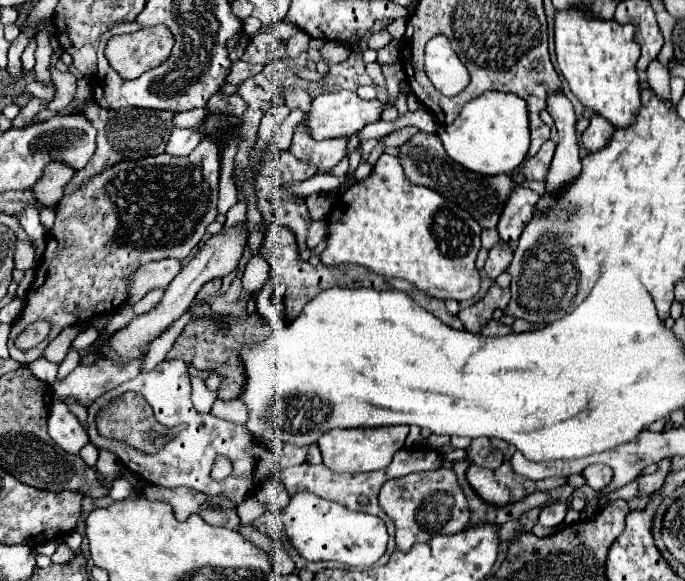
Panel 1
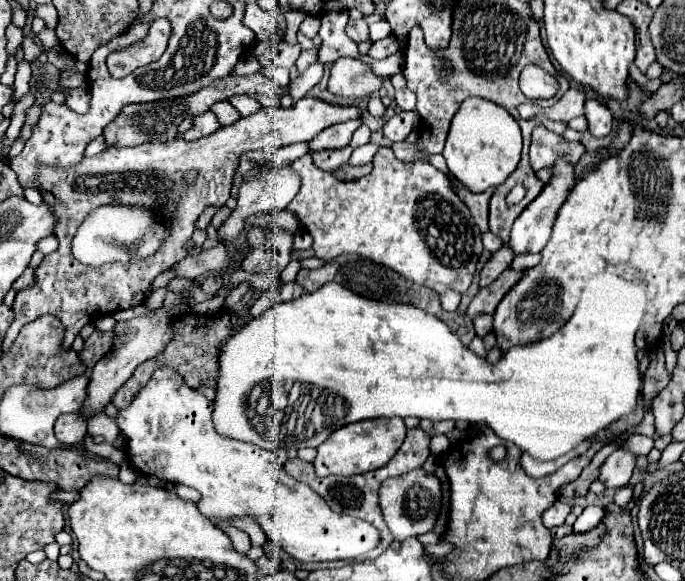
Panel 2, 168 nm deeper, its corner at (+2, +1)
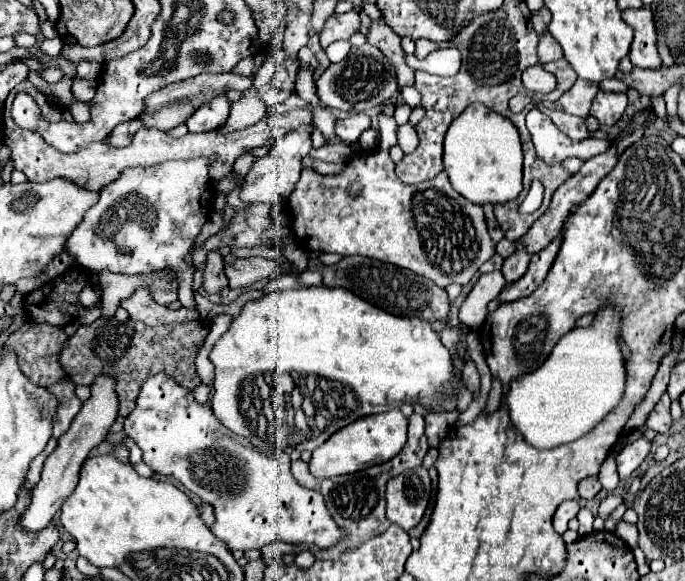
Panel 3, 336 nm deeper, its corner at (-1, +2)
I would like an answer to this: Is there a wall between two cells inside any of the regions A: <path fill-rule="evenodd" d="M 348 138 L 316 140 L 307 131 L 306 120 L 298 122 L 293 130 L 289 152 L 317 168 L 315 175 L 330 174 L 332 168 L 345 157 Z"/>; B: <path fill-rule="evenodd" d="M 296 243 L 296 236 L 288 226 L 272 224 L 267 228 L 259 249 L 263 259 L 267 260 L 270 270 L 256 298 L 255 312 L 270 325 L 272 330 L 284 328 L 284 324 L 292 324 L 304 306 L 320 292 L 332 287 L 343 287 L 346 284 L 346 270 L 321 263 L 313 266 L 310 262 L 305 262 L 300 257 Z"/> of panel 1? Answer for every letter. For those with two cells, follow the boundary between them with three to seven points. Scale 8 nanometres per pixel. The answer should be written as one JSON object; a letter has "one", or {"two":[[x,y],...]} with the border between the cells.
{"A":"one","B":"one"}

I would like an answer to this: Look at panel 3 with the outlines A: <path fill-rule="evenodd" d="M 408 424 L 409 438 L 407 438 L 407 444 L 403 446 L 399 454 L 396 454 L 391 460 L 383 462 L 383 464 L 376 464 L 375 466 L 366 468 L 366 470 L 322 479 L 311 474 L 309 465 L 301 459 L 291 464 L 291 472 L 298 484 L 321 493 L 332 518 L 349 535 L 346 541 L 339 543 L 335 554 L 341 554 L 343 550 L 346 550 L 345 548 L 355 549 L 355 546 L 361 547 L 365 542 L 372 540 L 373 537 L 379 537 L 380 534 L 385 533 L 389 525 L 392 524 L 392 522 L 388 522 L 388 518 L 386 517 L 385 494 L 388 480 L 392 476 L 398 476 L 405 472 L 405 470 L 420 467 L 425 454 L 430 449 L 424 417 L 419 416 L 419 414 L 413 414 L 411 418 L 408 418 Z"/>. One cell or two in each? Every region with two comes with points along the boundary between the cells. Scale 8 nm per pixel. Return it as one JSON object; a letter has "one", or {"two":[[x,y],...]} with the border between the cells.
{"A":"one"}

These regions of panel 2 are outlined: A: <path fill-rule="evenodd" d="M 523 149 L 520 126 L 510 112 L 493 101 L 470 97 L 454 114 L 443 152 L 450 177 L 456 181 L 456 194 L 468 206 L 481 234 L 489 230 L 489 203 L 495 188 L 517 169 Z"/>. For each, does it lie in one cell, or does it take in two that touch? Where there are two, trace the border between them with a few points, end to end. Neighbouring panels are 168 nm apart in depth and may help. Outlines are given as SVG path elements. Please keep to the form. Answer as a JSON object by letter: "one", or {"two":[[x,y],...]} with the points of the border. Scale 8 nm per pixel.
{"A":{"two":[[456,182],[458,181],[472,192],[482,192],[487,188],[494,188]]}}

